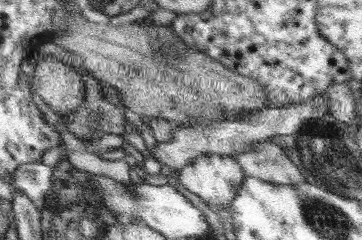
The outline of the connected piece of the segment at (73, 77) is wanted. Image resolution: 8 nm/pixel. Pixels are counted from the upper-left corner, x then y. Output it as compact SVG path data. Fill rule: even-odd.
M53 58L38 61L31 91L37 93L57 114L69 113L85 99L82 74Z

